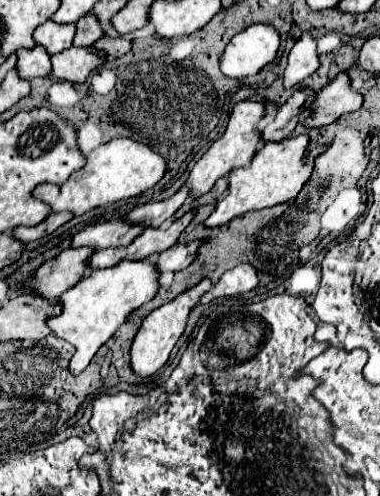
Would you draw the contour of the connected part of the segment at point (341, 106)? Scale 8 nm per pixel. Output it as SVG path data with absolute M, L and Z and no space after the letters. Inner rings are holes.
M339 73L329 87L317 93L313 105L301 113L301 123L311 127L323 127L337 121L341 115L353 113L363 105L363 95L353 91L349 75Z

